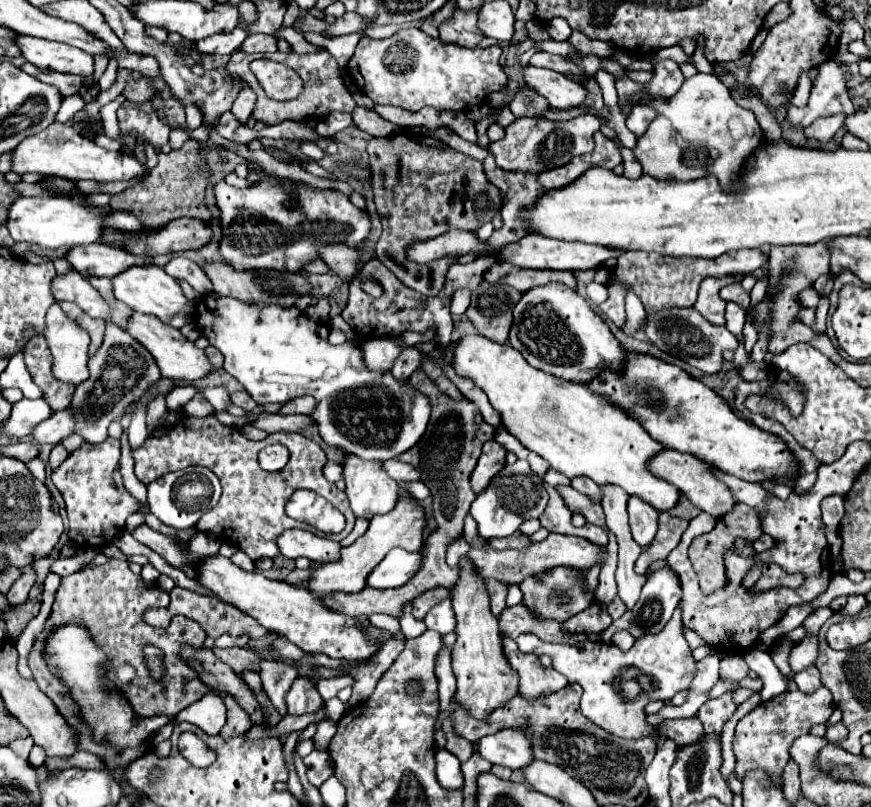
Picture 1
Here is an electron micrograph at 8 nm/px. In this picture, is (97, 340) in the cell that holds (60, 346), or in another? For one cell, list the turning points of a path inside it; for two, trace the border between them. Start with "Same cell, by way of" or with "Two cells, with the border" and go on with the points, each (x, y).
Two cells, with the border (59, 303), (61, 310), (63, 310), (63, 312), (67, 315), (67, 318), (74, 320), (83, 330), (86, 330), (89, 333), (89, 358)

